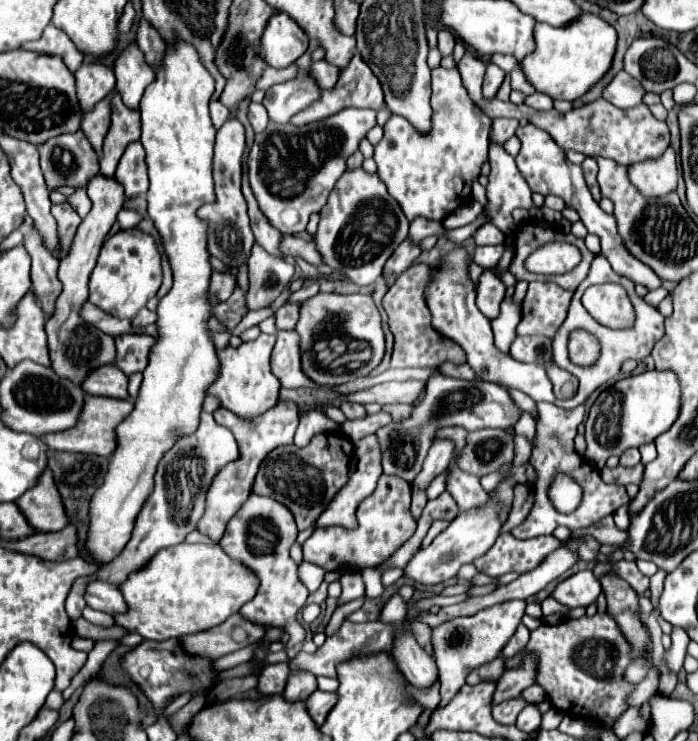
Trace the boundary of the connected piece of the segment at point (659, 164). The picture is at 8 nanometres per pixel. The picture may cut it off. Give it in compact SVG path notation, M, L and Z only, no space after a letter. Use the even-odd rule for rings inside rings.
M669 146L663 158L659 160L647 160L647 162L637 162L635 166L629 166L629 178L641 194L661 196L675 190L677 164L675 164L673 148Z

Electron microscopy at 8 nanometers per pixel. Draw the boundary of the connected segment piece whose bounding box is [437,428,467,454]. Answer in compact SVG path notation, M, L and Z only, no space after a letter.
M451 428L451 430L441 430L439 434L437 434L437 438L451 438L455 444L457 444L457 448L455 448L455 454L465 446L465 436L467 436L467 430L463 430L463 428Z

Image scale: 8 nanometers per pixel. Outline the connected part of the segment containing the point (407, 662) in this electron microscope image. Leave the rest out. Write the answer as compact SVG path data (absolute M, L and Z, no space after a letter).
M411 632L397 634L397 642L391 654L395 656L403 676L417 690L427 690L437 682L435 660L415 642Z

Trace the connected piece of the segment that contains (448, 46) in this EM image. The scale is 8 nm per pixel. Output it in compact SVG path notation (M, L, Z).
M441 28L439 30L439 50L443 56L449 56L453 52L453 46L455 46L455 36L451 30L447 28Z

